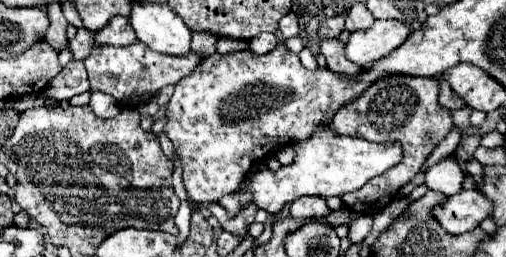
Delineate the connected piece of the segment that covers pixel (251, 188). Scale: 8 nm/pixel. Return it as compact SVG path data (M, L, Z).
M324 126L324 132L318 132L318 136L312 136L312 140L306 140L304 144L294 144L296 150L296 160L290 166L282 166L278 170L270 170L265 164L260 164L260 168L254 172L254 176L248 174L246 184L242 182L232 194L222 196L222 200L218 204L222 204L222 208L228 212L228 218L236 218L236 214L248 206L250 202L254 202L258 208L266 210L268 214L276 214L280 212L286 204L294 202L296 198L302 196L340 196L346 192L356 192L358 188L362 188L368 180L384 174L388 168L396 166L402 160L402 148L398 144L372 144L368 140L354 140L350 136L336 136L332 132L332 126Z

